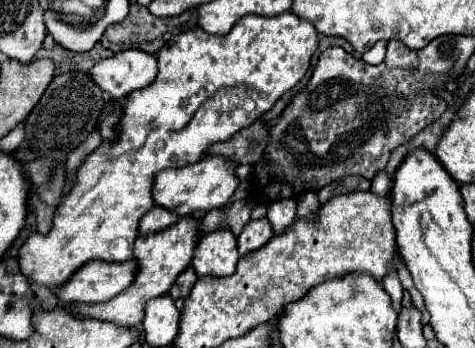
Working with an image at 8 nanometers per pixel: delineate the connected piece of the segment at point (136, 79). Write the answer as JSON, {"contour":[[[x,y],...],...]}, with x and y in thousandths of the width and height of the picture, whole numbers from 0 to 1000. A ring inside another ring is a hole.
{"contour":[[[263,144],[225,172],[208,172],[187,201],[187,218],[238,287],[263,287],[276,264],[326,236],[331,167],[305,149]]]}

